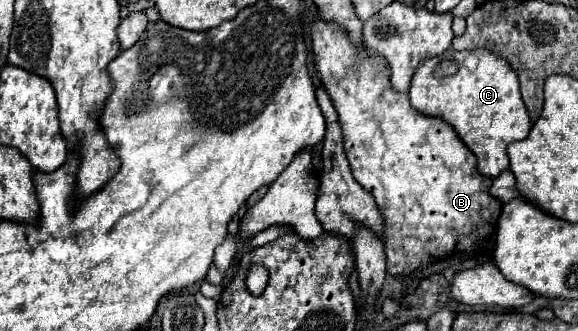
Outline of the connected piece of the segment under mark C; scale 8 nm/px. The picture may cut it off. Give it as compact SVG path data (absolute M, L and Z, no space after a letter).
M448 49L446 53L442 53L438 57L426 59L424 65L418 67L418 71L412 79L410 103L418 113L422 113L426 117L438 117L438 119L446 121L450 127L454 127L454 131L458 133L462 143L478 157L478 171L488 177L498 177L502 171L506 171L510 167L510 161L506 155L508 145L514 141L526 139L530 133L530 127L532 127L526 105L522 105L516 73L512 73L510 65L504 59L496 57L488 49L474 49L474 51Z

